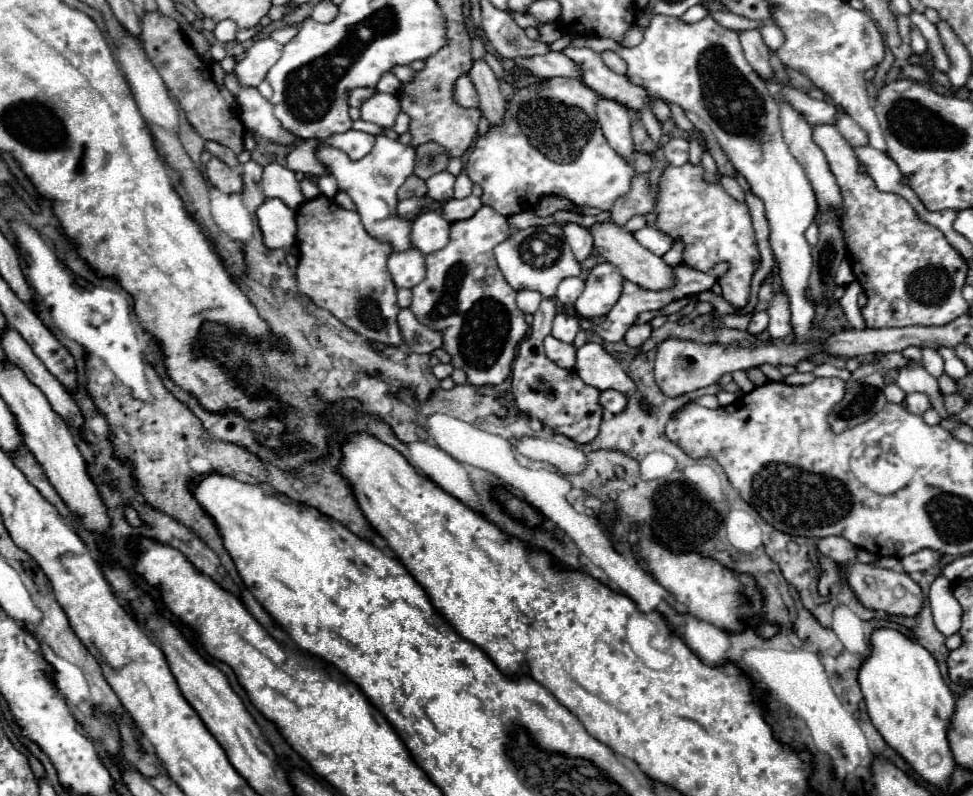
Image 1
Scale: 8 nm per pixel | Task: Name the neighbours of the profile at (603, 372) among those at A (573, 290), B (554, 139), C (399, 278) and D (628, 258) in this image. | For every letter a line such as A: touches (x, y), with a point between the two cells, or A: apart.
A: apart
B: apart
C: apart
D: apart

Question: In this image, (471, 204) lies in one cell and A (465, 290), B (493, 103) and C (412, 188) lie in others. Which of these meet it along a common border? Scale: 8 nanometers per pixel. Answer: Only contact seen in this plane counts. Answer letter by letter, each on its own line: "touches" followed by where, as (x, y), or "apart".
A: touches (469, 217)
B: apart
C: apart

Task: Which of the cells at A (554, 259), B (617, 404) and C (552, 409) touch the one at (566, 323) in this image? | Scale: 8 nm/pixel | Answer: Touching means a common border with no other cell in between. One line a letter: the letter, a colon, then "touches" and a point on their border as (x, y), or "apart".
A: apart
B: apart
C: touches (552, 323)

